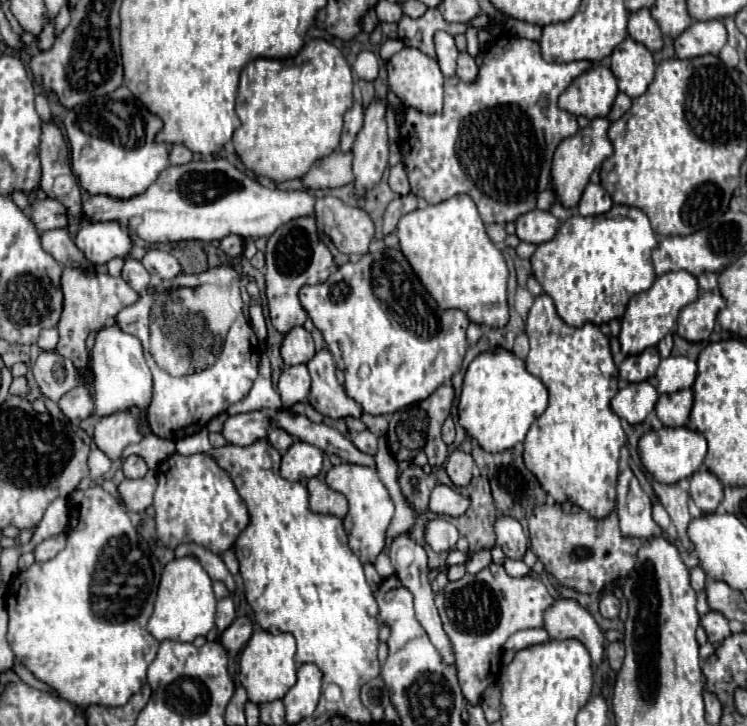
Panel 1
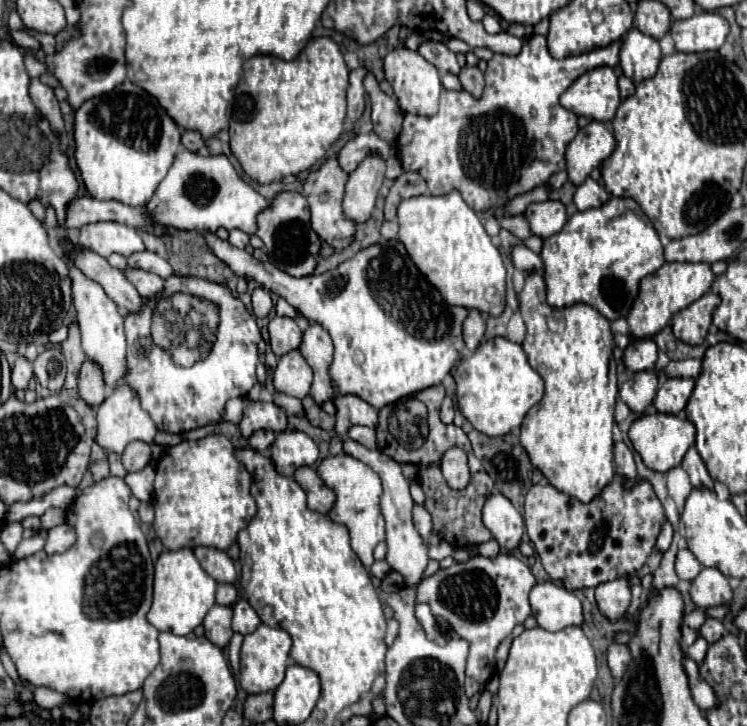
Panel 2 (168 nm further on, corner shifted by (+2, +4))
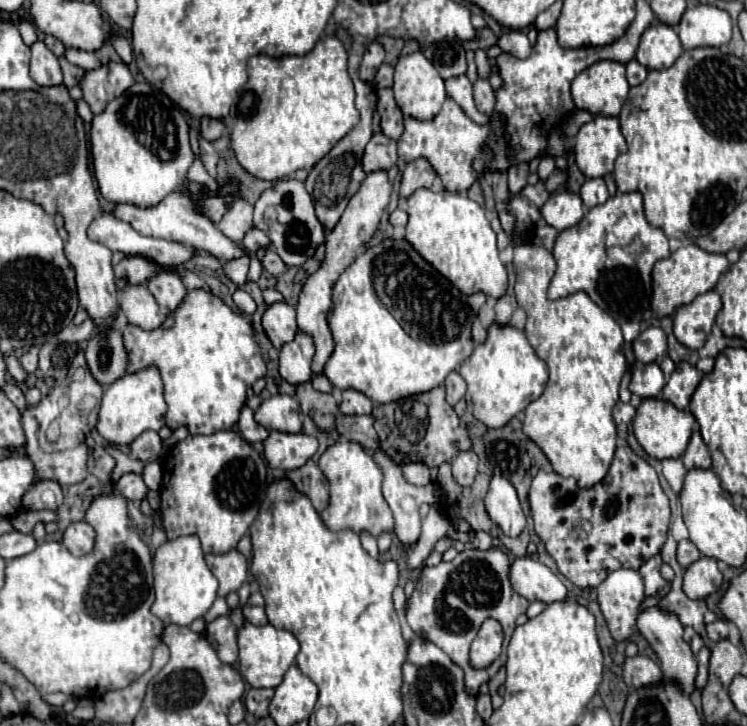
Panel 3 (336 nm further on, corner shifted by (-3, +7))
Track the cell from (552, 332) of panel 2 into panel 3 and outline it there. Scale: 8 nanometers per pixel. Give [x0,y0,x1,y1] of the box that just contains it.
[514,245,626,489]

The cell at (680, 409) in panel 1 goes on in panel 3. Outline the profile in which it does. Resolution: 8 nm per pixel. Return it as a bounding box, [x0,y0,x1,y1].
[662,363,702,409]

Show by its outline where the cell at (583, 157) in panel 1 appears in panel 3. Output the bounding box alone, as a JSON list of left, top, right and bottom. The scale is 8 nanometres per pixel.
[574,117,626,177]

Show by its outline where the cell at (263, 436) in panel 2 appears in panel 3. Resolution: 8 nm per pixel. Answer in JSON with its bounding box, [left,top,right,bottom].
[238,407,268,445]

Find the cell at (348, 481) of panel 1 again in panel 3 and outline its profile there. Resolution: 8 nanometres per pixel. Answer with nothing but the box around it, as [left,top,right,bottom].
[320,441,392,537]

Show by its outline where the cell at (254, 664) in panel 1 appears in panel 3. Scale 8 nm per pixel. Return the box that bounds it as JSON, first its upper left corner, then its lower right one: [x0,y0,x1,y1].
[238,623,300,689]

